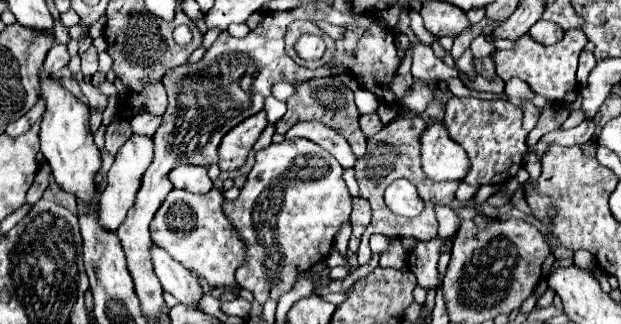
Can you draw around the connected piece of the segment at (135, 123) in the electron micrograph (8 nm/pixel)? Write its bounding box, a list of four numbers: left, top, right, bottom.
[130,114,160,136]

